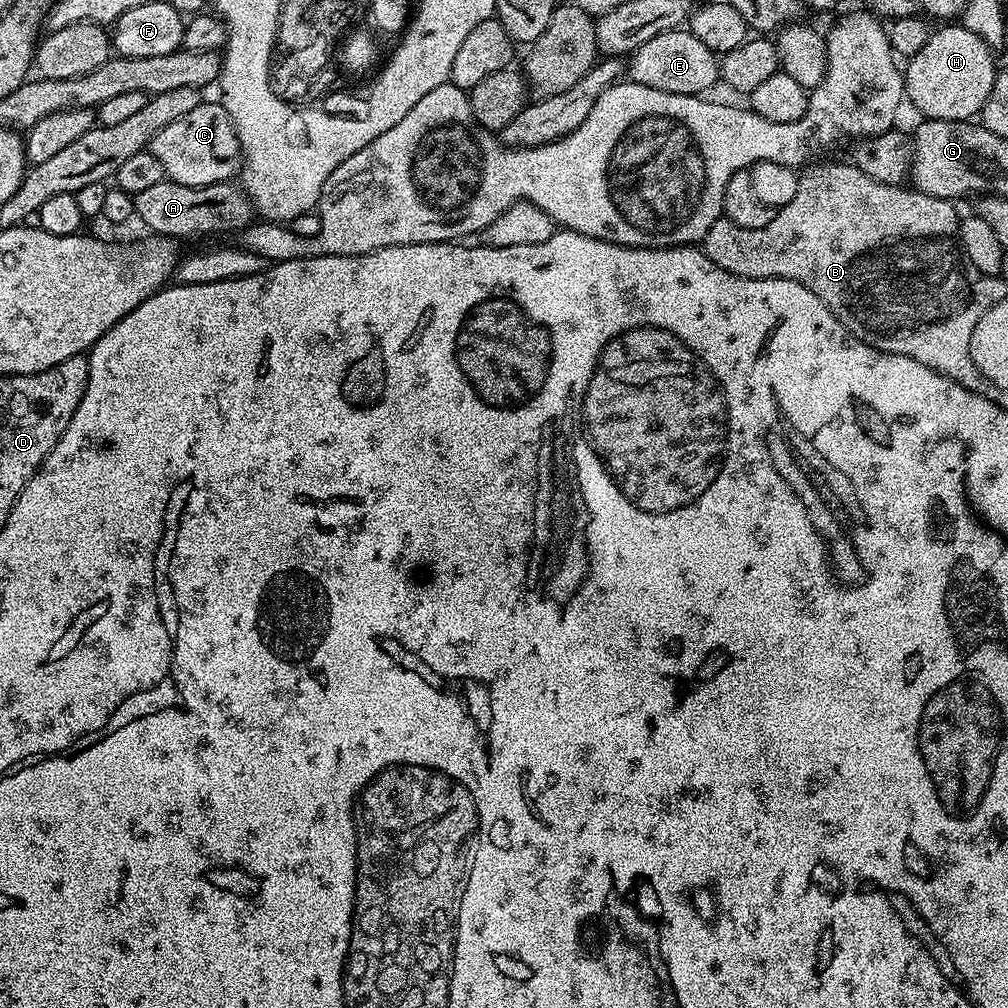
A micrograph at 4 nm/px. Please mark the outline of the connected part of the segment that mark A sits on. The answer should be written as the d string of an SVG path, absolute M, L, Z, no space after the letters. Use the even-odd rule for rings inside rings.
M165 178L149 189L135 193L134 199L136 216L142 223L148 224L149 233L170 236L178 242L185 242L191 236L224 236L227 232L239 234L254 220L251 200L243 187L232 182L191 188Z

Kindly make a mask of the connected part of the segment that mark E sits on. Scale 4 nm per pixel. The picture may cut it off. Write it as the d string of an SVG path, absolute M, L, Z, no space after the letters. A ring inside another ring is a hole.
M677 30L658 34L658 38L650 38L650 42L642 42L635 52L631 53L626 64L626 72L632 84L654 86L654 90L666 90L670 94L686 94L699 96L707 93L707 88L715 80L721 79L720 60L714 53L698 42L690 30Z

